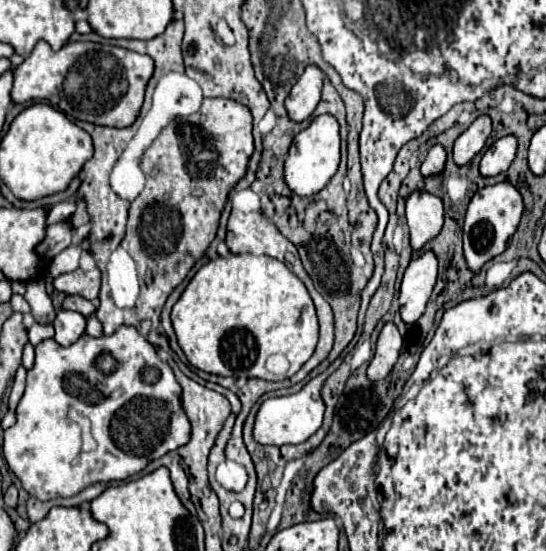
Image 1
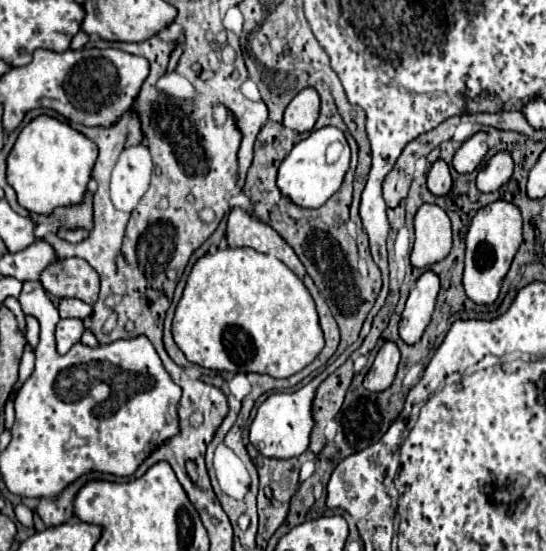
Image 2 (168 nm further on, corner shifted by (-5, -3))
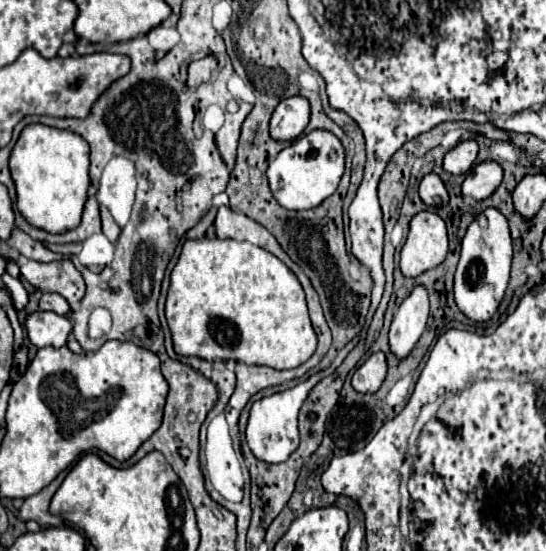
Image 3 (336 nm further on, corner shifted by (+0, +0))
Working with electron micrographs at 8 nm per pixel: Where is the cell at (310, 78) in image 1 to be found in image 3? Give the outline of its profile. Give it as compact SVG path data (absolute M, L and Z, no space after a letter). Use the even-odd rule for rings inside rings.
M301 95L283 99L271 117L271 137L277 141L291 141L299 137L309 123L309 101Z

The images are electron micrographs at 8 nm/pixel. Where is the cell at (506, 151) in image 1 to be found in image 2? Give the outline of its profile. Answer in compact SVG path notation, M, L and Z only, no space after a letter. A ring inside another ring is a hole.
M508 152L494 154L486 162L486 168L480 168L478 178L476 178L476 188L480 192L496 192L502 184L510 180L512 168L514 168L514 162Z

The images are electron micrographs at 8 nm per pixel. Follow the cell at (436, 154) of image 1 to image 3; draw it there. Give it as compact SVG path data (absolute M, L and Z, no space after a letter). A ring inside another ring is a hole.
M429 173L423 177L423 181L419 185L419 195L427 207L441 207L441 205L449 203L447 189L437 173Z

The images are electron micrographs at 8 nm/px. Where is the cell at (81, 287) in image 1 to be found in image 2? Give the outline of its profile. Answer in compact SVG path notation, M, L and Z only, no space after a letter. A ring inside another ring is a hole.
M82 258L56 260L56 264L44 268L40 284L56 298L78 298L86 304L94 304L100 290L98 274Z

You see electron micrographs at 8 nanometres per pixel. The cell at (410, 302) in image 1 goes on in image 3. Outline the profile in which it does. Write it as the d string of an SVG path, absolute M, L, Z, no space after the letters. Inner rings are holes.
M417 285L411 295L399 305L391 331L389 331L389 345L391 351L403 359L415 347L417 339L421 337L425 323L429 317L429 295L423 285Z

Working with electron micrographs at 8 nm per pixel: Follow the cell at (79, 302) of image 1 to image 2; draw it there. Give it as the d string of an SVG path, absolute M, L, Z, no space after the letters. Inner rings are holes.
M62 298L58 304L58 312L62 318L80 318L84 320L86 316L92 314L92 306L82 302L82 300L74 300L74 298Z

